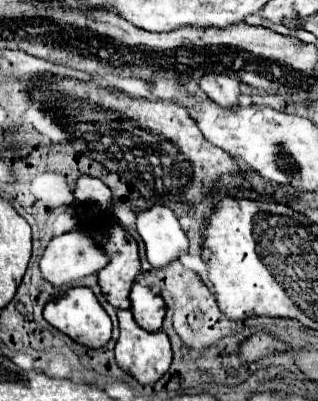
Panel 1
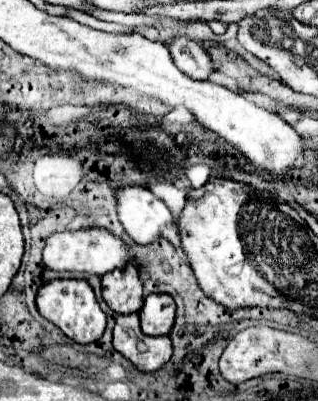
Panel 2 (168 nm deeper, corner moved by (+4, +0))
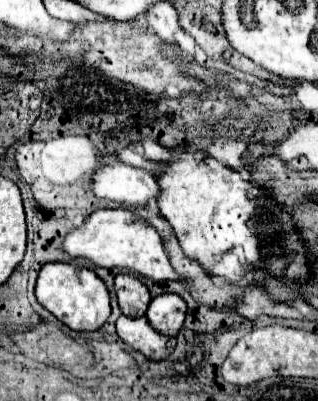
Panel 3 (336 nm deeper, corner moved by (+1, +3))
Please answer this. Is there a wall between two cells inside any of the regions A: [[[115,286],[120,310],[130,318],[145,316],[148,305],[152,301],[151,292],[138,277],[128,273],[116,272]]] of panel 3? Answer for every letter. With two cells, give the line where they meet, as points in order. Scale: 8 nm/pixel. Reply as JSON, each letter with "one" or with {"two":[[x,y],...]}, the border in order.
{"A":"one"}

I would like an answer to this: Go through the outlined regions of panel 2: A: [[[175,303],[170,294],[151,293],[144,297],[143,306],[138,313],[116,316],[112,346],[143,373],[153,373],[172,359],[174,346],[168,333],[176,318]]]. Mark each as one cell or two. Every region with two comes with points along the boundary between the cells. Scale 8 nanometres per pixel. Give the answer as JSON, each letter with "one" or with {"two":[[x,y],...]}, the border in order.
{"A":{"two":[[138,313],[139,325],[147,334],[154,336],[167,335]]}}

